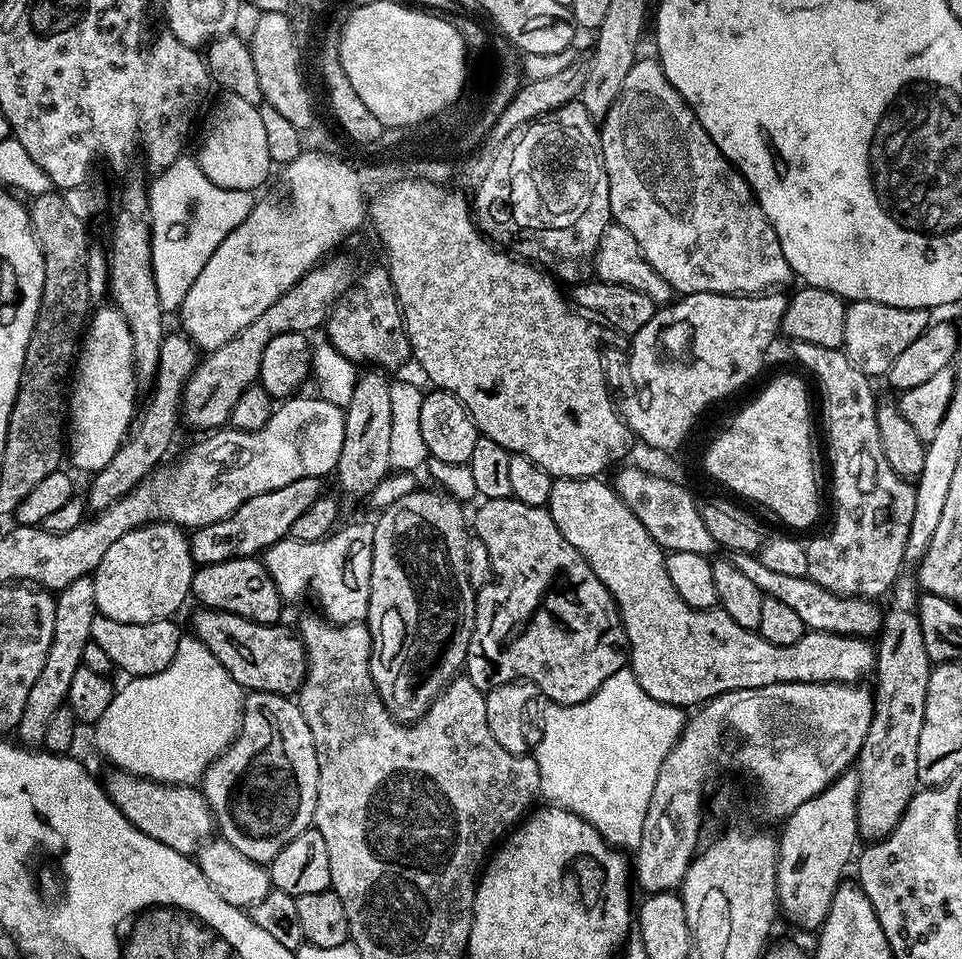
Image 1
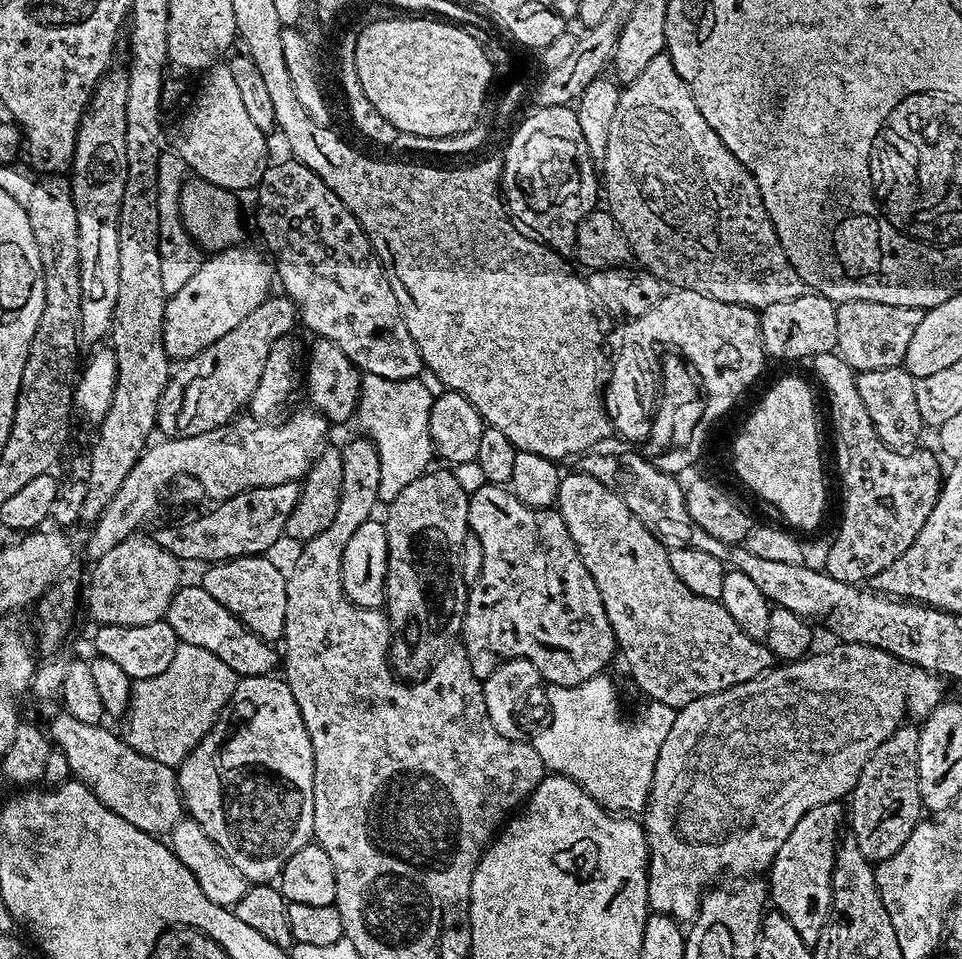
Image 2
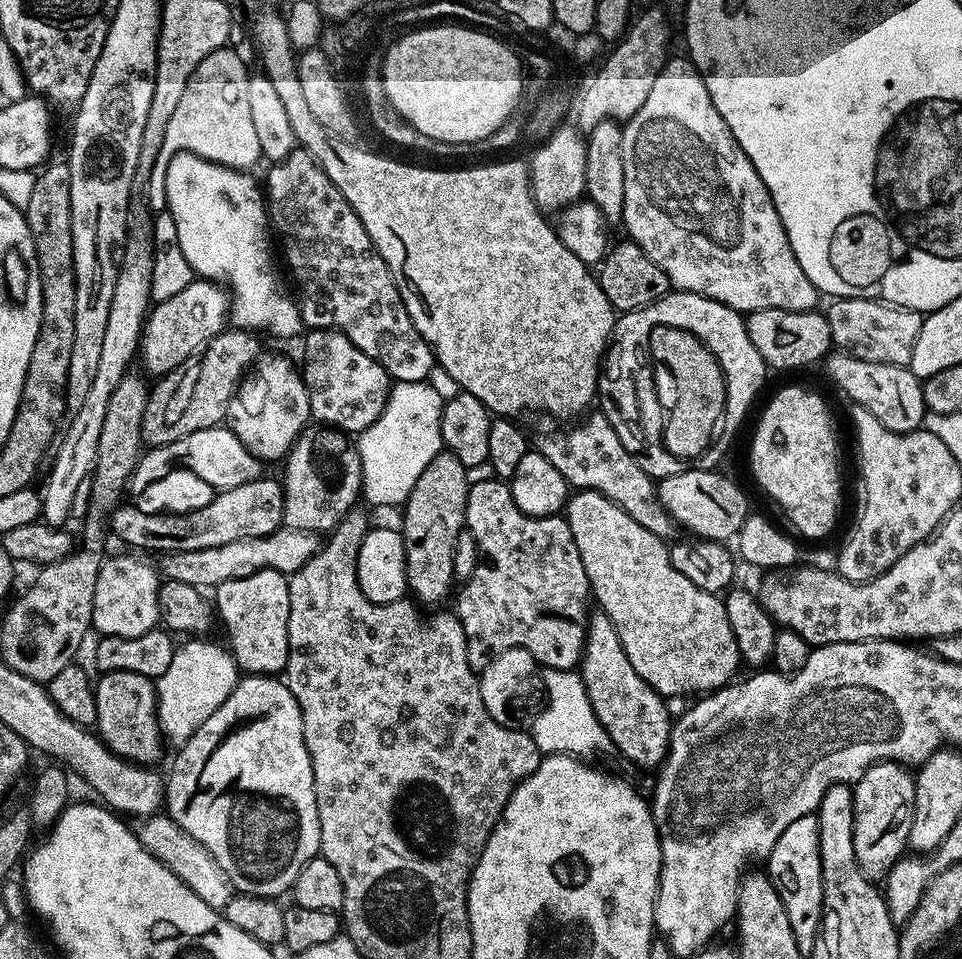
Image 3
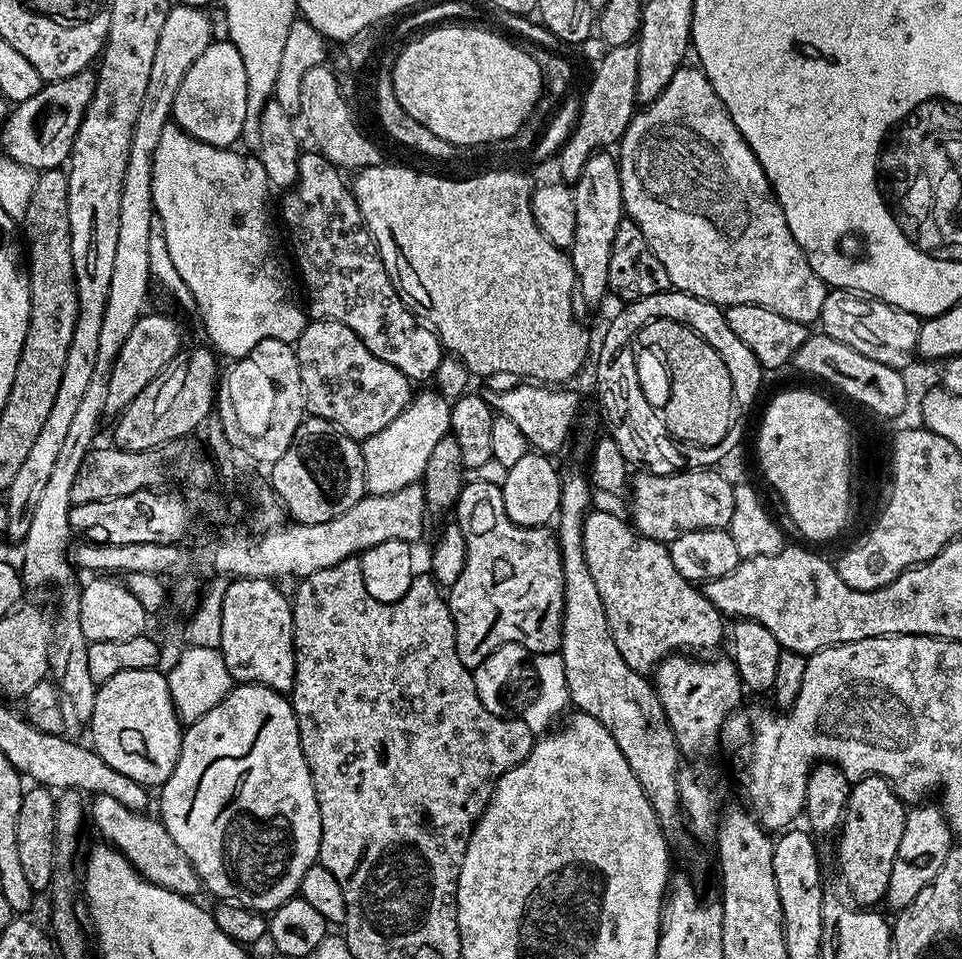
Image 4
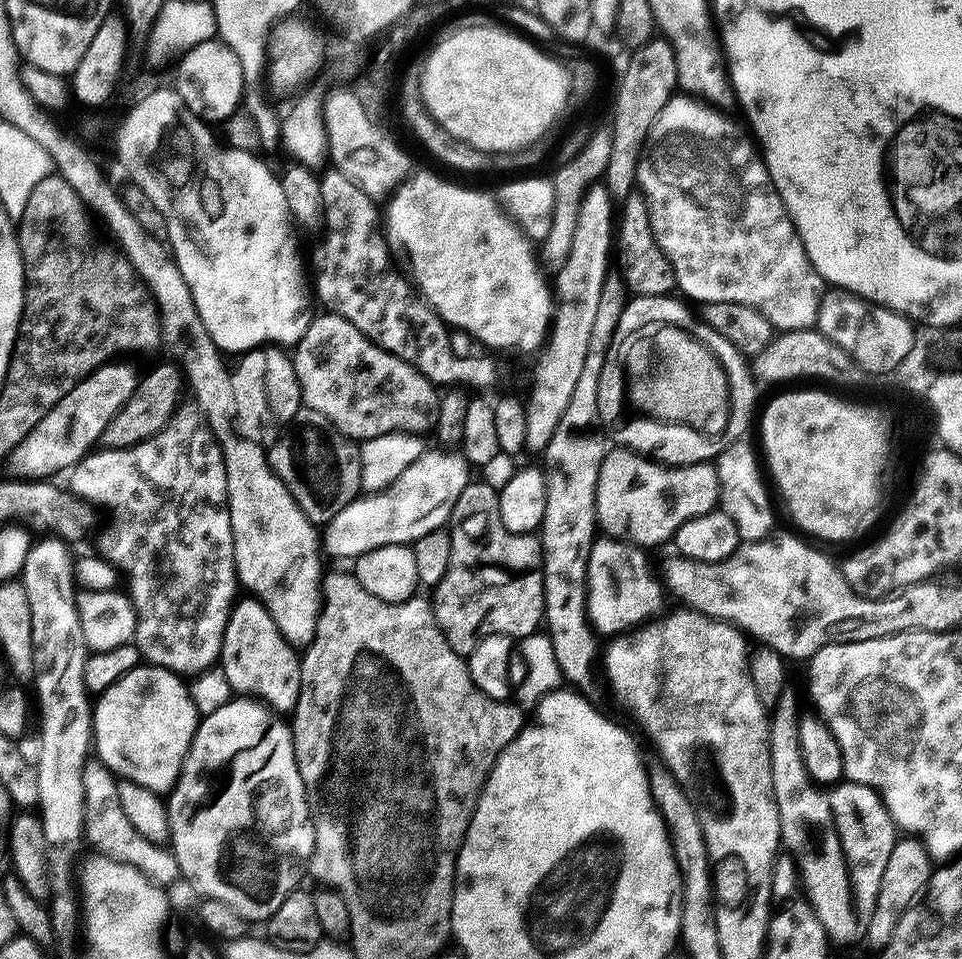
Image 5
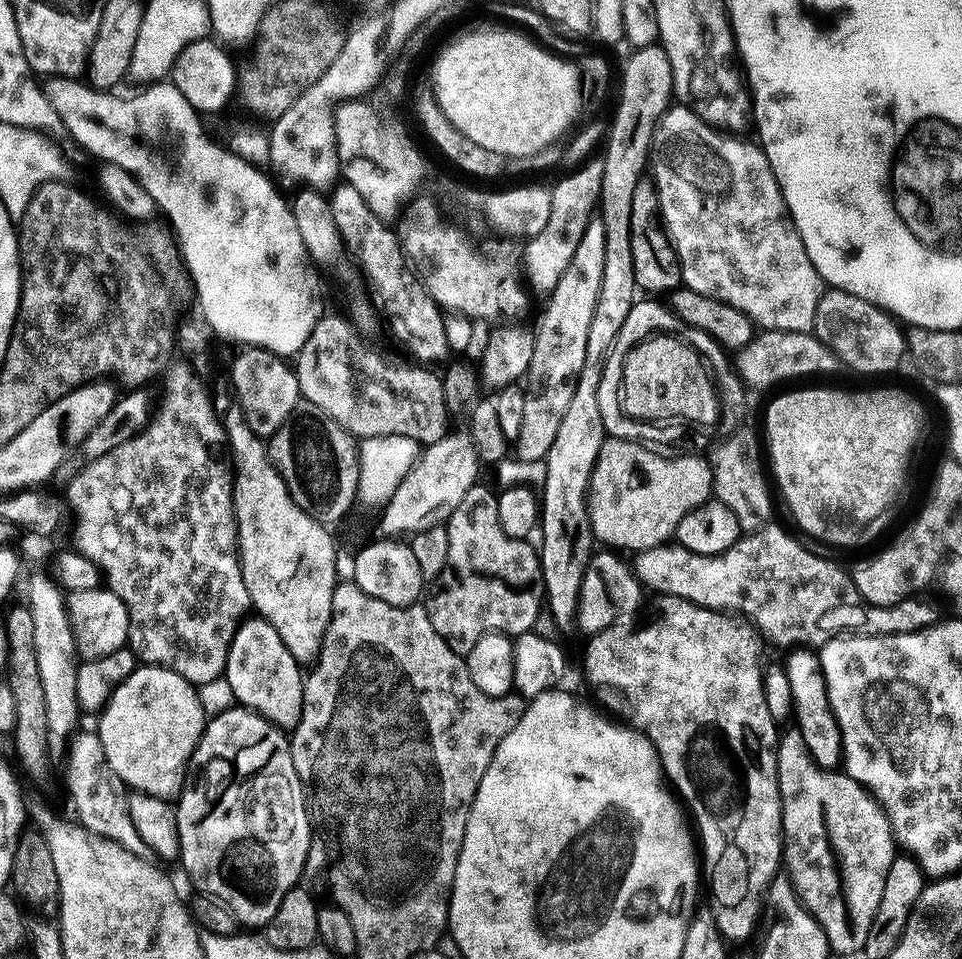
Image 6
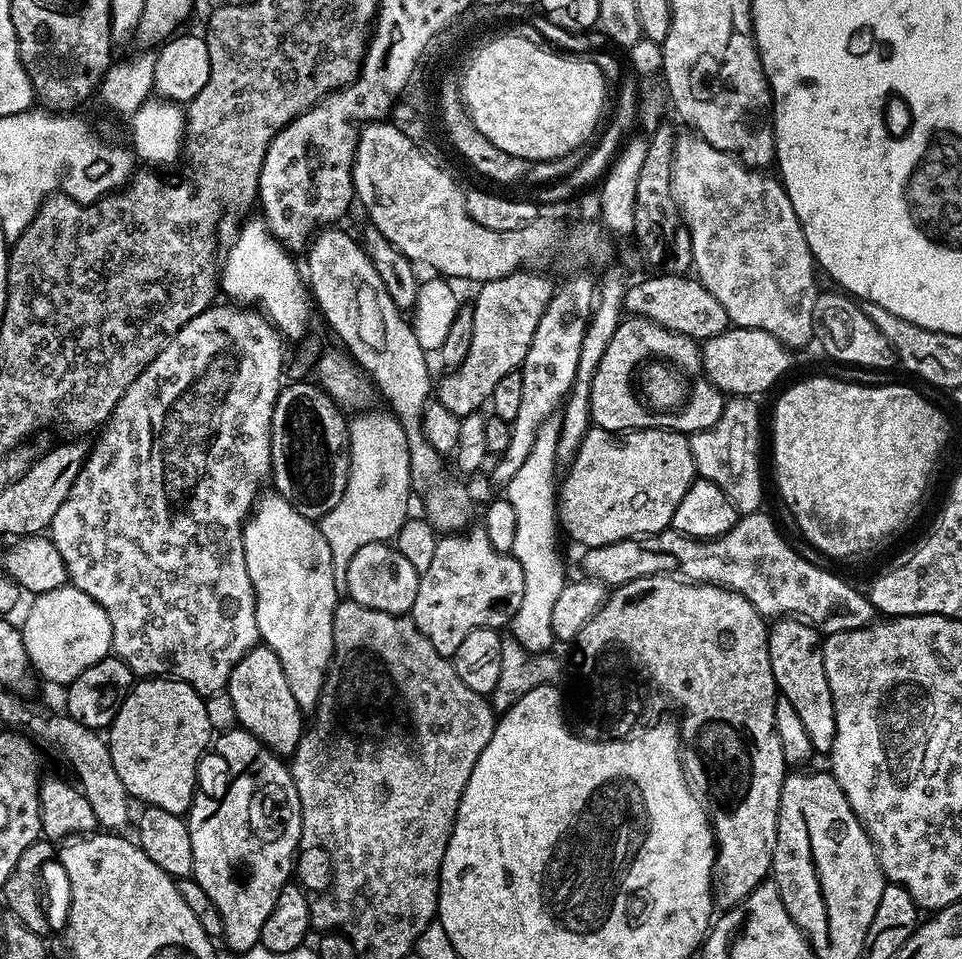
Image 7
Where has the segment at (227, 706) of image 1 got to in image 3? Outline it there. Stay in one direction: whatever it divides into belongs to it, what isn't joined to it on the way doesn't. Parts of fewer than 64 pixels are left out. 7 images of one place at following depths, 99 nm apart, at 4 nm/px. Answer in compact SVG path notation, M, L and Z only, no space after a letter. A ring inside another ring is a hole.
M188 638L177 647L170 662L170 670L156 681L156 718L165 741L179 746L196 733L198 726L226 702L226 698L236 688L238 665L227 647L219 648L208 638Z

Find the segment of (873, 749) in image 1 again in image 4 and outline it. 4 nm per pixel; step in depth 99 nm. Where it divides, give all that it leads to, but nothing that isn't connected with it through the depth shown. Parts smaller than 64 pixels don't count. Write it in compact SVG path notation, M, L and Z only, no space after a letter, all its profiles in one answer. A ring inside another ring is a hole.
M865 776L852 786L848 810L844 813L839 829L840 845L836 856L840 859L840 876L852 891L851 899L860 906L876 906L888 895L890 866L894 866L894 854L898 854L898 842L902 842L905 801L901 800L891 784L880 776Z

